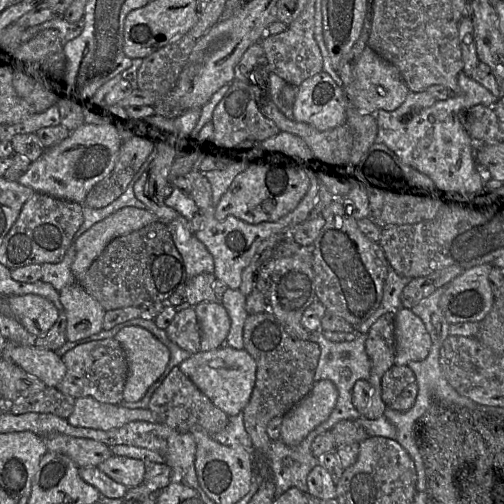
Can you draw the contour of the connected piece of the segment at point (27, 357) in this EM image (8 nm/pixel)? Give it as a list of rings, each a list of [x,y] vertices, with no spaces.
[[[17,344],[11,351],[11,361],[37,377],[46,387],[56,387],[66,374],[66,366],[55,351],[33,344]]]

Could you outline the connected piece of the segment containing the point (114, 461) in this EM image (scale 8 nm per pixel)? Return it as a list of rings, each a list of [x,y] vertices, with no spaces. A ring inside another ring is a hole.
[[[112,455],[97,466],[102,472],[128,488],[142,484],[147,464],[136,458]]]

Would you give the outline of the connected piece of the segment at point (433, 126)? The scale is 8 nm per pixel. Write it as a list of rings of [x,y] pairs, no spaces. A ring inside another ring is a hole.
[[[463,72],[458,75],[458,84],[461,94],[456,97],[437,101],[427,91],[409,92],[405,102],[396,110],[377,111],[374,114],[378,123],[376,142],[386,145],[406,163],[432,177],[443,190],[447,205],[471,208],[491,200],[491,178],[475,159],[477,144],[463,127],[460,113],[476,105],[494,107],[499,98]],[[406,117],[413,118],[407,121]]]

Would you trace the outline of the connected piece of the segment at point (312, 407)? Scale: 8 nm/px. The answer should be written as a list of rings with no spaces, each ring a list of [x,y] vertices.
[[[329,380],[314,383],[311,392],[282,417],[280,439],[297,446],[332,413],[338,398],[336,386]]]

